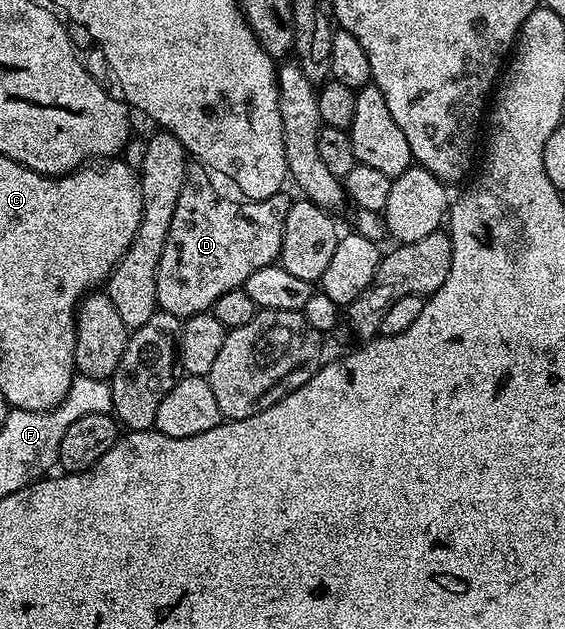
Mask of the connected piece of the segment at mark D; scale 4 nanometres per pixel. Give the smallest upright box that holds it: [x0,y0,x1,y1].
[157,166,292,321]

